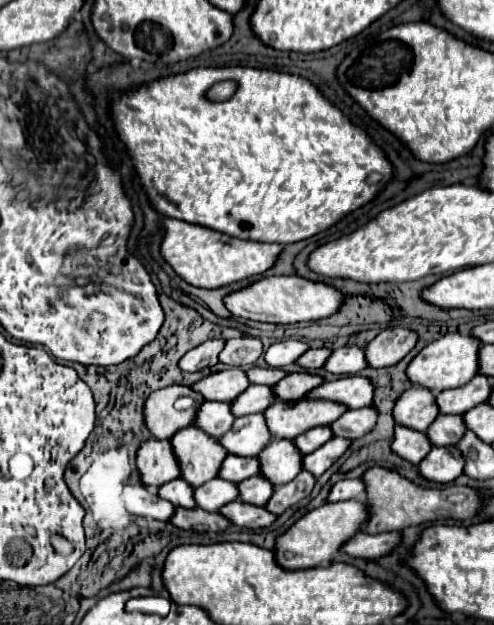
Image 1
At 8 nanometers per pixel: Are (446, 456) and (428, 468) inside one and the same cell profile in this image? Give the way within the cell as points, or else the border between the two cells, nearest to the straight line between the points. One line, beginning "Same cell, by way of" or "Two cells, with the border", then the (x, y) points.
Same cell, by way of (444, 471), (430, 471)

